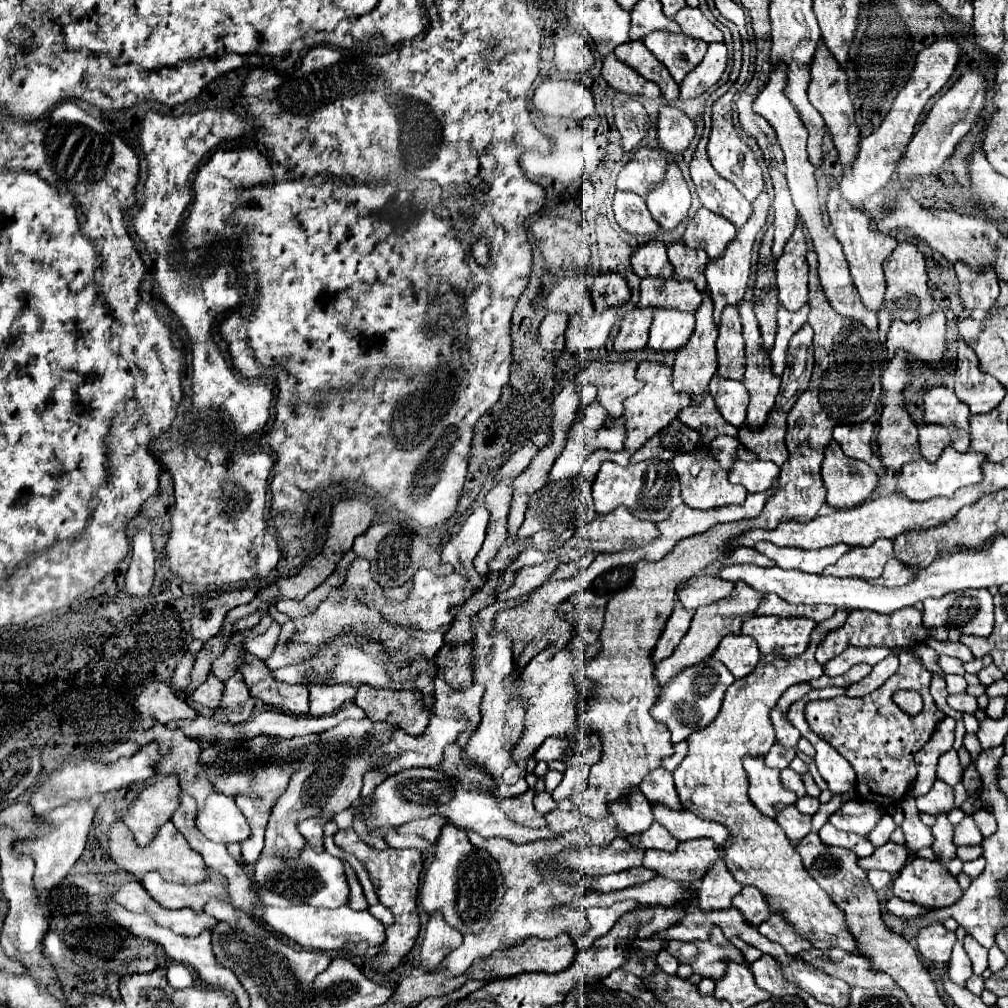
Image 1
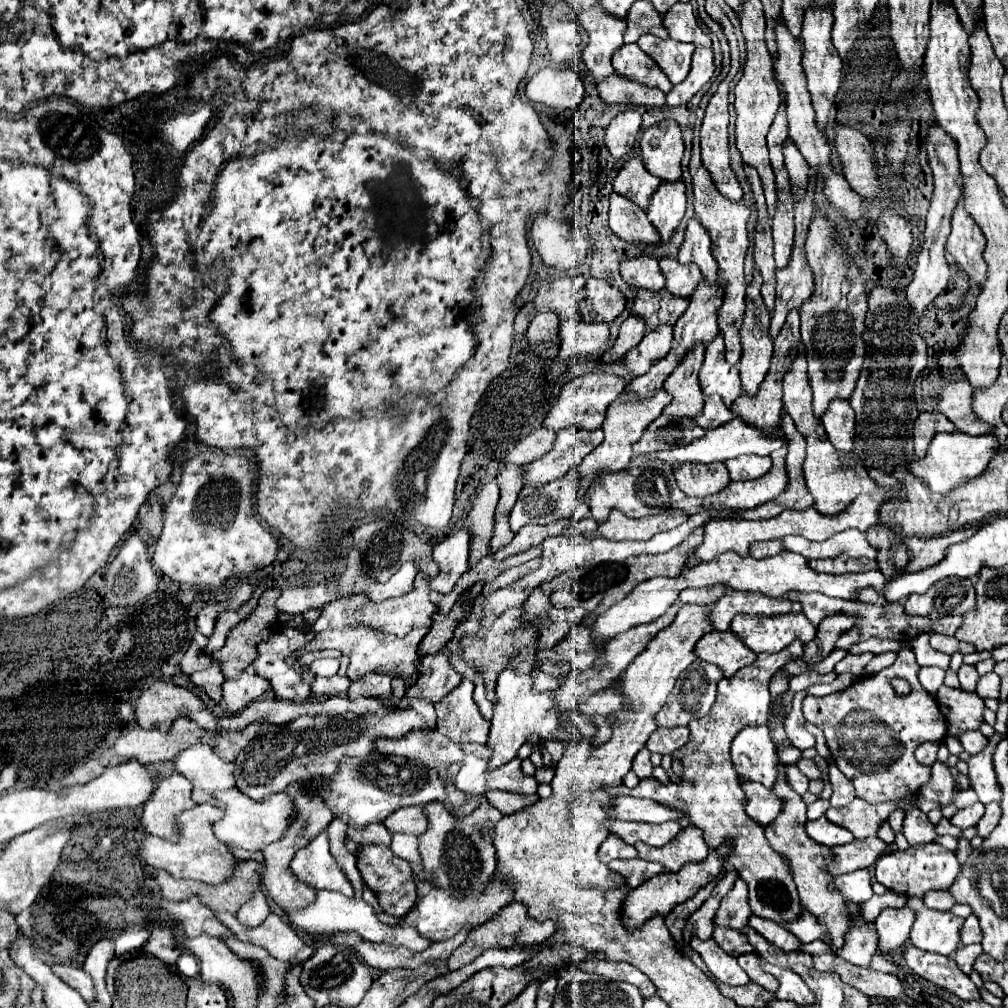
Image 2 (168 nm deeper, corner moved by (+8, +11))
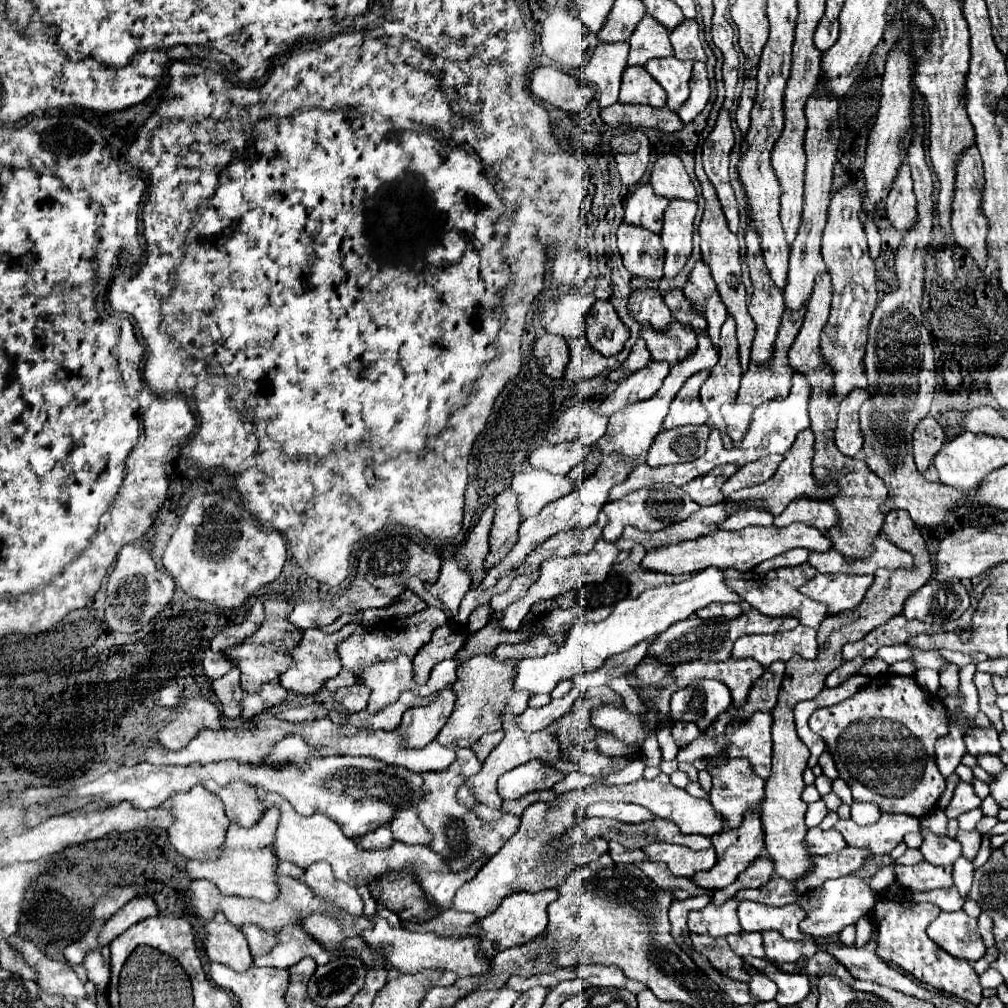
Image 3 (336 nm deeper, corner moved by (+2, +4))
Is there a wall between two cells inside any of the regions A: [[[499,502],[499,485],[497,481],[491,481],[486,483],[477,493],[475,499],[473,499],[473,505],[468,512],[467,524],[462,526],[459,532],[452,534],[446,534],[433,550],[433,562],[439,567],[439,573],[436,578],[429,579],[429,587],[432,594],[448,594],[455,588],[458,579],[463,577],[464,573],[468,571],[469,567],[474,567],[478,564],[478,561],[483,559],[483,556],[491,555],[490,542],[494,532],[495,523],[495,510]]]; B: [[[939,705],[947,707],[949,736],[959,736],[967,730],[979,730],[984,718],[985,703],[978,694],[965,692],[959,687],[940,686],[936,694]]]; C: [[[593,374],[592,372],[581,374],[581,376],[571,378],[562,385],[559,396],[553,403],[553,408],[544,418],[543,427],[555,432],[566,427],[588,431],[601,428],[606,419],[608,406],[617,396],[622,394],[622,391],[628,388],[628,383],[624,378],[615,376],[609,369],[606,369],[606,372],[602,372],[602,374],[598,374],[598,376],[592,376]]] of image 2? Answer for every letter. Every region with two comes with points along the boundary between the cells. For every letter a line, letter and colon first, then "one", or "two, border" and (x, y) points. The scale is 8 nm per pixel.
A: two, border (467, 523), (470, 529), (470, 547), (467, 559), (469, 566)
B: one
C: one

